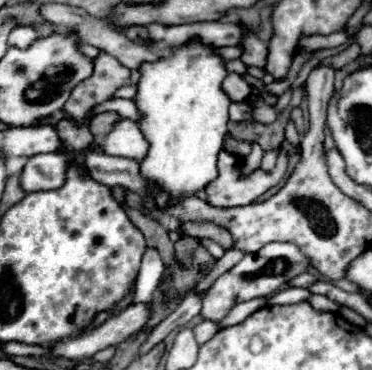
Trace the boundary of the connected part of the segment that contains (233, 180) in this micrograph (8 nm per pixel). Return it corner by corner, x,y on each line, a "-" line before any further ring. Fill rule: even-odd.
221,150
221,158
219,158
219,176
205,188
207,192
207,202
213,206
245,206
245,204
253,204
259,198
259,188
267,190
273,188
275,184
279,184
281,178
251,178
251,176
241,176
239,168
235,168
239,164
239,158
227,150

